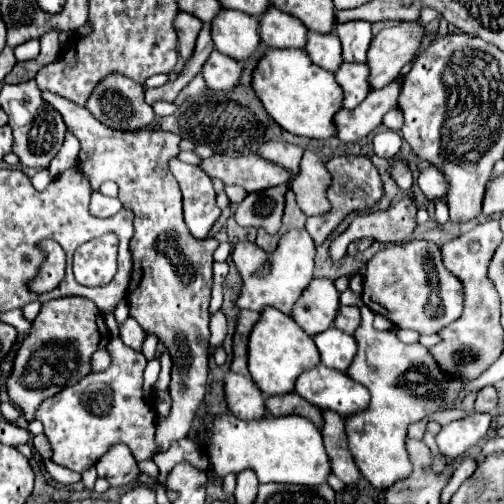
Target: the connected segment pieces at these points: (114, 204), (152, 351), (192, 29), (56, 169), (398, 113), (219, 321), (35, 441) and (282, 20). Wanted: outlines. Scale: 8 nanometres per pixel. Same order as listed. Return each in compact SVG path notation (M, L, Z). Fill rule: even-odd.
M100 192L92 194L92 202L90 202L92 216L108 218L108 216L114 216L118 210L122 210L120 200L116 200L116 198L100 198Z
M148 335L142 346L142 353L147 360L152 360L156 357L156 347L158 344L158 338L154 335Z
M178 12L176 20L174 20L174 28L176 28L176 34L178 34L180 56L184 60L188 60L192 50L194 50L194 42L196 42L200 28L202 28L202 22L188 12Z
M67 130L62 148L48 167L51 178L54 179L64 172L64 170L75 166L78 162L79 151L79 141Z
M398 107L391 109L384 115L382 124L390 130L400 131L404 124L402 111Z
M219 310L210 315L210 339L209 344L213 347L221 345L227 334L227 321L224 314Z
M44 434L34 436L34 438L32 438L32 446L40 452L40 456L42 456L44 460L48 460L48 458L50 458L50 446L48 446L48 440L44 438Z
M268 8L260 16L260 40L270 48L304 48L308 28L294 16Z

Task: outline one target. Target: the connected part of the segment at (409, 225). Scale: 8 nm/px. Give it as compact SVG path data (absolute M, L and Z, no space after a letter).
M402 198L398 204L392 204L388 210L368 212L356 216L348 230L340 234L332 246L330 256L340 260L346 254L346 248L356 238L376 238L378 242L402 242L416 228L416 202L412 198Z

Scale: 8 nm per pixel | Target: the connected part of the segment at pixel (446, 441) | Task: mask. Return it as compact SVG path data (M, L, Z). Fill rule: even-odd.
M470 414L466 418L454 420L442 426L442 430L436 434L436 444L444 456L458 458L486 436L490 422L490 414Z

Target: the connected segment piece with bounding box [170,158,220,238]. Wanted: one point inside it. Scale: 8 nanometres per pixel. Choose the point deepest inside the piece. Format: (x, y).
(200, 211)

